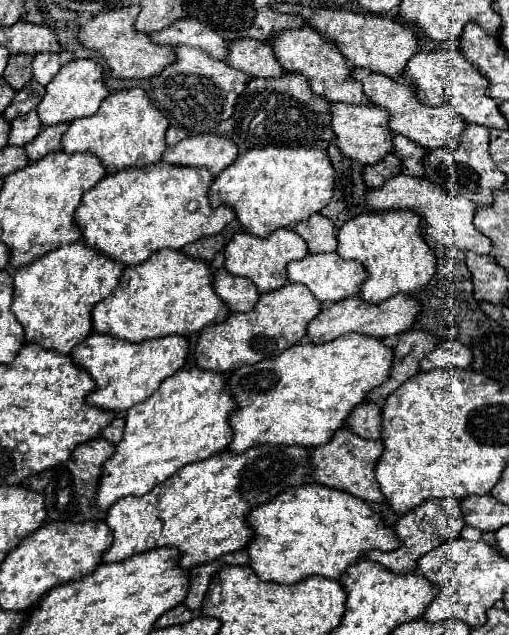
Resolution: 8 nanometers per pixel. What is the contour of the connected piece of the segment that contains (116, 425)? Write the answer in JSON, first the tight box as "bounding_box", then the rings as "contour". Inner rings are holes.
{"bounding_box":[102,415,124,445],"contour":[[[118,415],[118,417],[102,431],[102,437],[108,439],[112,445],[118,445],[122,435],[124,435],[124,415]]]}

